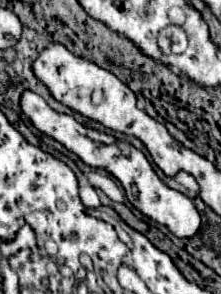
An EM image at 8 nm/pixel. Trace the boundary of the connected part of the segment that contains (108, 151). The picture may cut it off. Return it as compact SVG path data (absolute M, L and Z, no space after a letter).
M26 90L20 95L20 107L22 107L22 113L30 119L30 123L38 131L42 131L44 135L56 139L66 149L74 151L86 165L96 167L96 169L104 167L106 171L110 171L122 183L130 203L142 215L154 219L160 225L166 225L176 237L192 237L200 229L200 213L194 207L194 203L186 195L182 195L180 191L174 191L174 189L166 187L162 183L162 179L156 175L156 171L152 169L152 165L148 163L148 159L144 157L142 151L130 147L128 153L122 153L118 149L120 141L114 139L111 134L100 133L100 131L84 133L82 129L78 129L80 123L74 121L72 116L54 111L52 107L48 107L48 103L40 95L30 90Z

